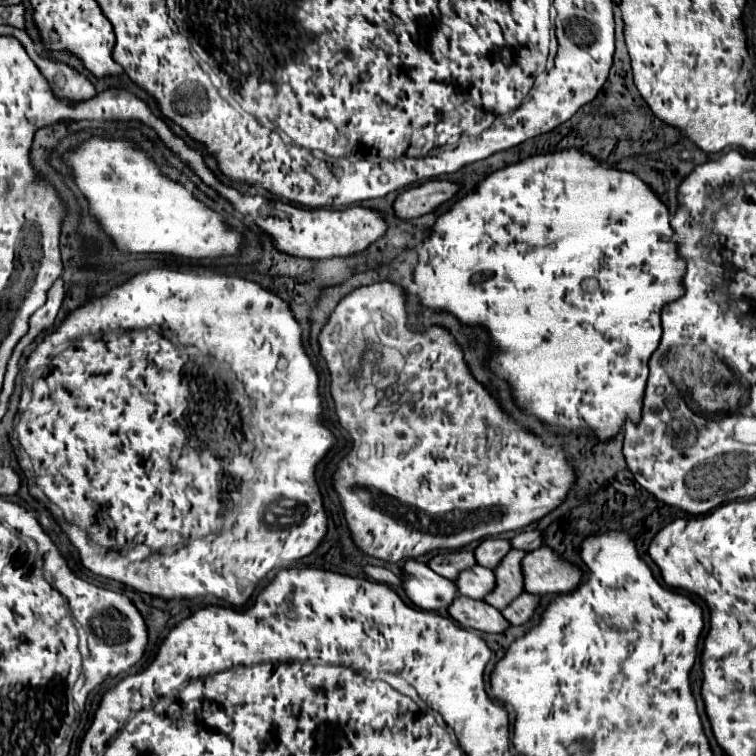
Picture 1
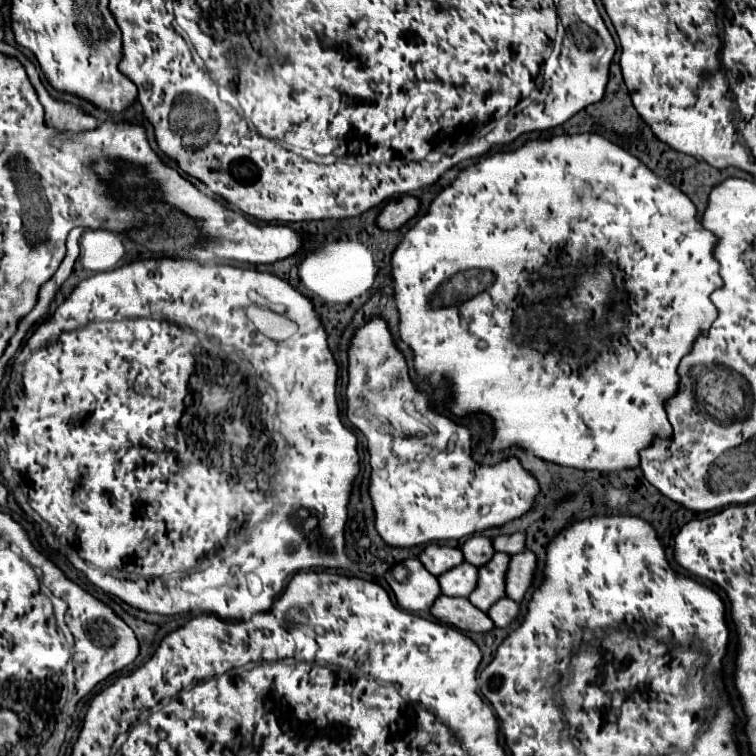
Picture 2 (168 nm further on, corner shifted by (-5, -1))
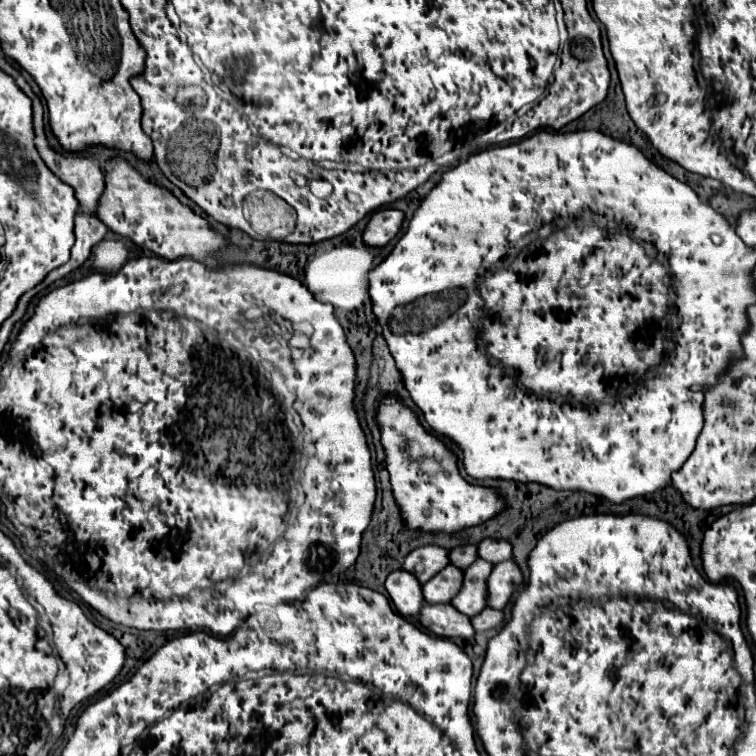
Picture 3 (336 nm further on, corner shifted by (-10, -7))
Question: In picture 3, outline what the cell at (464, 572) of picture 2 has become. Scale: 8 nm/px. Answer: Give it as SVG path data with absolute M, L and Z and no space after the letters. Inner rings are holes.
M448 564L448 568L444 568L444 572L438 572L432 580L422 584L424 602L428 602L428 604L450 602L452 596L456 596L456 592L460 590L460 584L462 584L462 570Z

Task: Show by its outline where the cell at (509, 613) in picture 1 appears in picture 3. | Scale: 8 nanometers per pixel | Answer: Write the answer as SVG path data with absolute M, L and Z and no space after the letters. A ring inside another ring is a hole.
M484 608L480 614L472 616L472 626L476 632L482 632L482 630L490 630L490 628L496 628L500 622L502 622L502 612L500 610L492 610L492 608Z

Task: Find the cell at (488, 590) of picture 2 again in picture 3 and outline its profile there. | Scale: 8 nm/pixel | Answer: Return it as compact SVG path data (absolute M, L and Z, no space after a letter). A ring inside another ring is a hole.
M476 560L464 568L464 580L460 592L452 598L452 606L466 616L476 616L486 608L486 578L492 572L492 564L486 560Z

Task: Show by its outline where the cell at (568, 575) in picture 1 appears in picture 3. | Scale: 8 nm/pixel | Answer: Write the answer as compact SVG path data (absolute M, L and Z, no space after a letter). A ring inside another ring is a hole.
M512 560L496 564L488 576L488 606L494 610L502 610L512 598L512 592L520 588L522 588L520 568Z

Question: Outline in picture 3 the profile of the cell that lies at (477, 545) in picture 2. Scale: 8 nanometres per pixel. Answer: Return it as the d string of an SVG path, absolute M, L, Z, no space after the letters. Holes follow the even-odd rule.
M464 544L464 546L456 546L448 552L448 558L450 558L450 564L458 566L458 568L466 568L470 566L478 556L476 556L476 546L472 544Z

